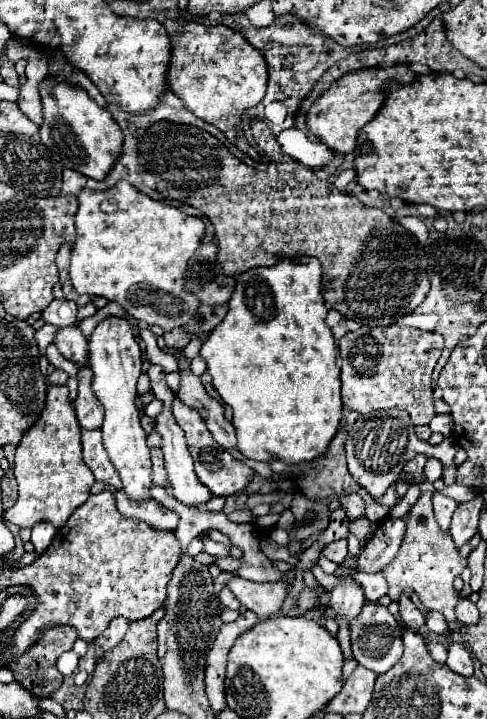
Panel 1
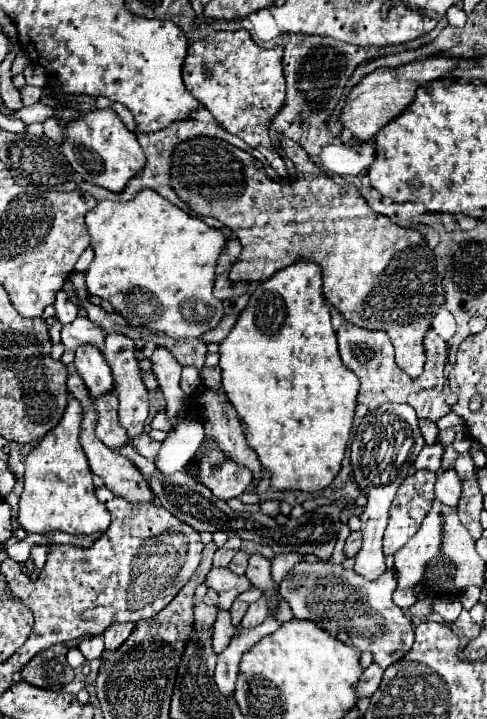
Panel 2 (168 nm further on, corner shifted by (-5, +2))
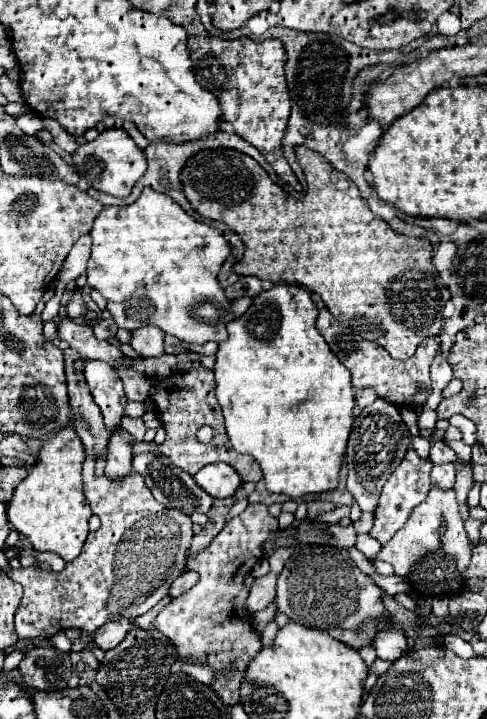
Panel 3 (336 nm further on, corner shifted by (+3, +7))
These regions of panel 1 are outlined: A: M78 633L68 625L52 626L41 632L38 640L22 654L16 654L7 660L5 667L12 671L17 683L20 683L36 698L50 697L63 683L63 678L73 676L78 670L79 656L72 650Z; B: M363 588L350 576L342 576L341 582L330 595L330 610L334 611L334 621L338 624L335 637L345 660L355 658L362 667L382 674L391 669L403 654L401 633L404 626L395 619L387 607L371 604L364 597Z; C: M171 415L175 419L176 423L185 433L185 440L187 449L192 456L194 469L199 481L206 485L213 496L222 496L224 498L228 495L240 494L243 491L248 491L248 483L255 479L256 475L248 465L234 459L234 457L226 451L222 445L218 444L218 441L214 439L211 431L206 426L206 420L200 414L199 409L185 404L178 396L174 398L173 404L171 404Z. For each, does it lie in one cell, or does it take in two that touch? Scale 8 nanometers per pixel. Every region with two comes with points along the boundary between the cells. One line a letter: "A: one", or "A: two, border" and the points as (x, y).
A: two, border (71, 650), (66, 650), (55, 661), (55, 667), (63, 677)
B: two, border (367, 602), (349, 625), (353, 657)
C: one

